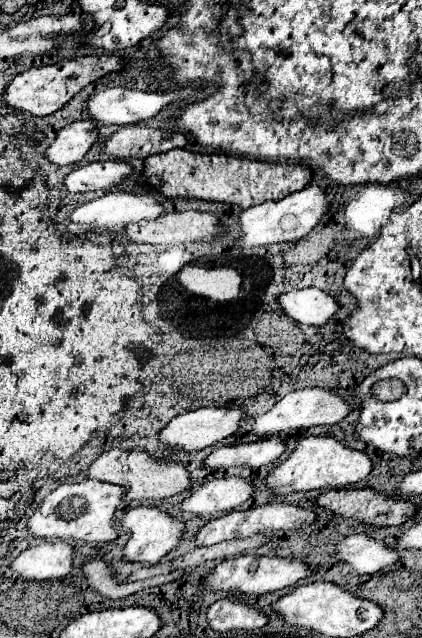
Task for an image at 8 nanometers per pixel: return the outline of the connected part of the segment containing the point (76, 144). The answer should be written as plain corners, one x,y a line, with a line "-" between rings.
92,120
72,122
56,132
56,138
52,140
52,144
46,146
44,156
46,156
46,160
50,160
58,166
74,164
74,162
82,160
82,156
96,142
98,142
96,124

